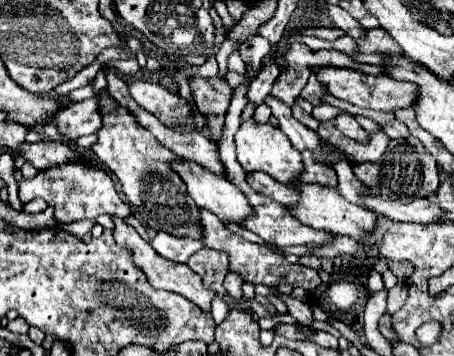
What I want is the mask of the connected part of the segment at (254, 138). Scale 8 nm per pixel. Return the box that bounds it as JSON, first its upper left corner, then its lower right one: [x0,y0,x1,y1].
[235,120,303,184]

